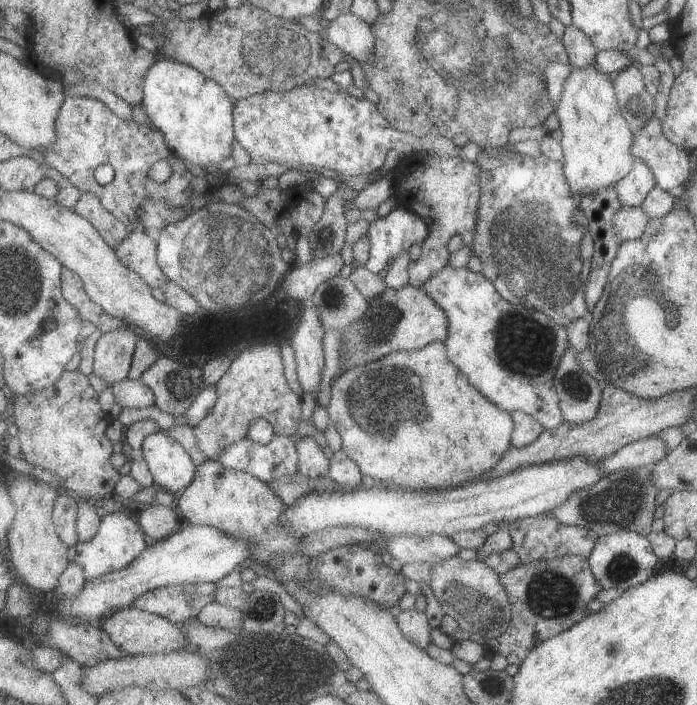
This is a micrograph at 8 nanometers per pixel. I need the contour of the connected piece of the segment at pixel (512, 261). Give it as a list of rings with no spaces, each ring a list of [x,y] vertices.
[[[518,154],[514,160],[479,174],[479,205],[473,254],[484,265],[483,275],[493,281],[497,291],[513,305],[520,305],[546,314],[556,324],[566,327],[576,319],[589,319],[585,299],[594,243],[586,215],[581,211],[566,180],[563,163],[546,155]]]

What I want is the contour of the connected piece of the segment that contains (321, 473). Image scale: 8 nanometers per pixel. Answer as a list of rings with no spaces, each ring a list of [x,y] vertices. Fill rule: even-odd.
[[[304,437],[297,442],[297,445],[301,456],[300,472],[309,478],[328,478],[333,462],[326,456],[326,452],[318,444],[318,440],[313,437]]]

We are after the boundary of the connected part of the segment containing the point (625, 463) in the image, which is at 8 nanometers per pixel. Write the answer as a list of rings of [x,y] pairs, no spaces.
[[[646,437],[645,439],[628,443],[598,463],[600,463],[605,474],[608,475],[614,471],[628,470],[643,467],[644,465],[654,466],[668,454],[666,445],[664,440],[659,437]]]

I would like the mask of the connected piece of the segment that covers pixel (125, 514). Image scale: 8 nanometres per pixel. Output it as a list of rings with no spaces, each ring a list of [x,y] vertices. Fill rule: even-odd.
[[[130,506],[103,518],[100,532],[90,542],[80,542],[71,549],[71,562],[84,567],[88,581],[129,567],[151,545],[145,528],[132,518]]]

